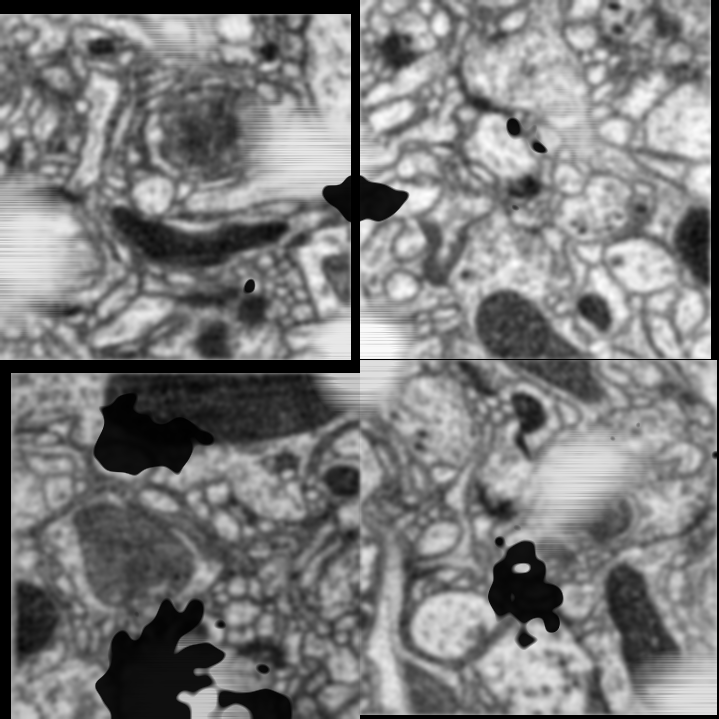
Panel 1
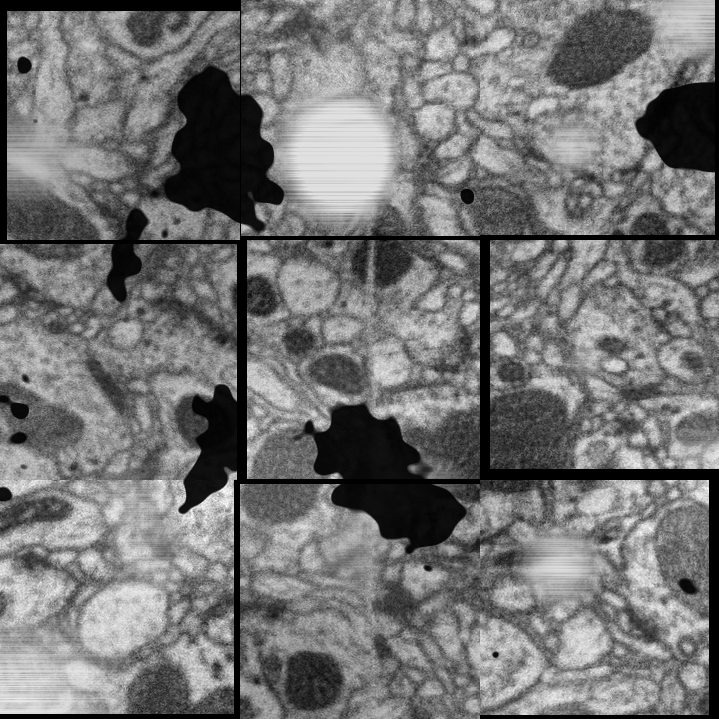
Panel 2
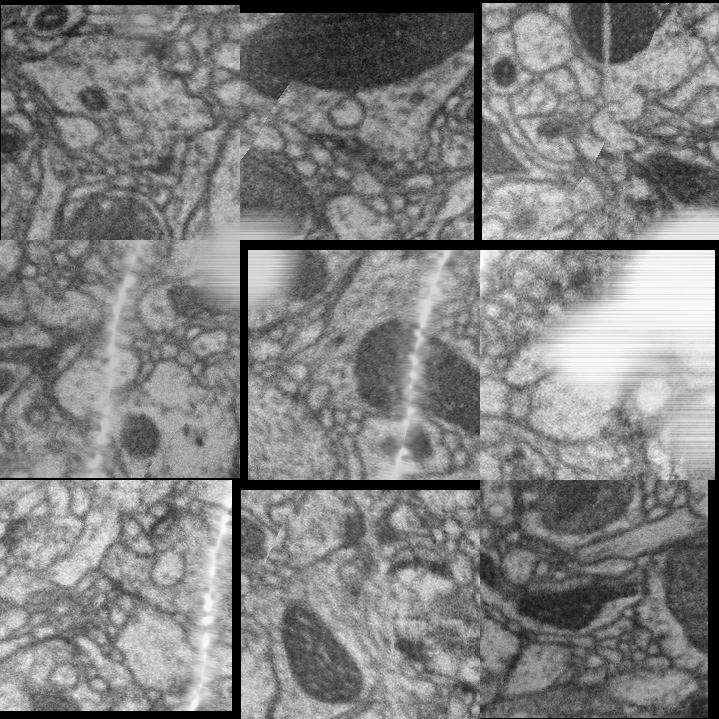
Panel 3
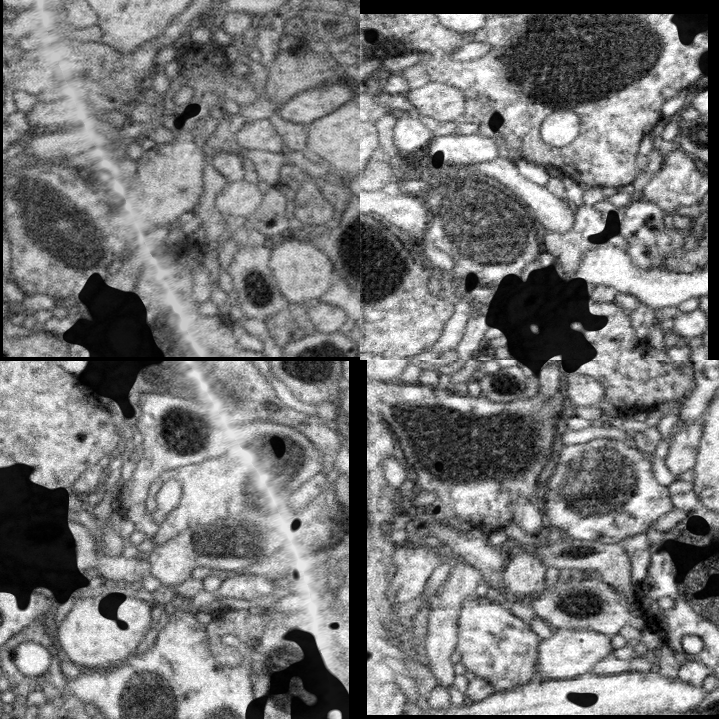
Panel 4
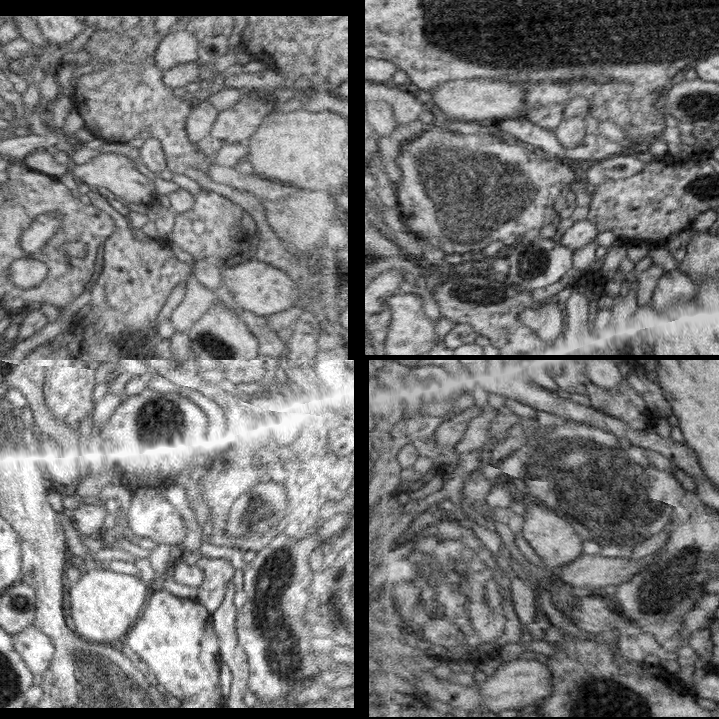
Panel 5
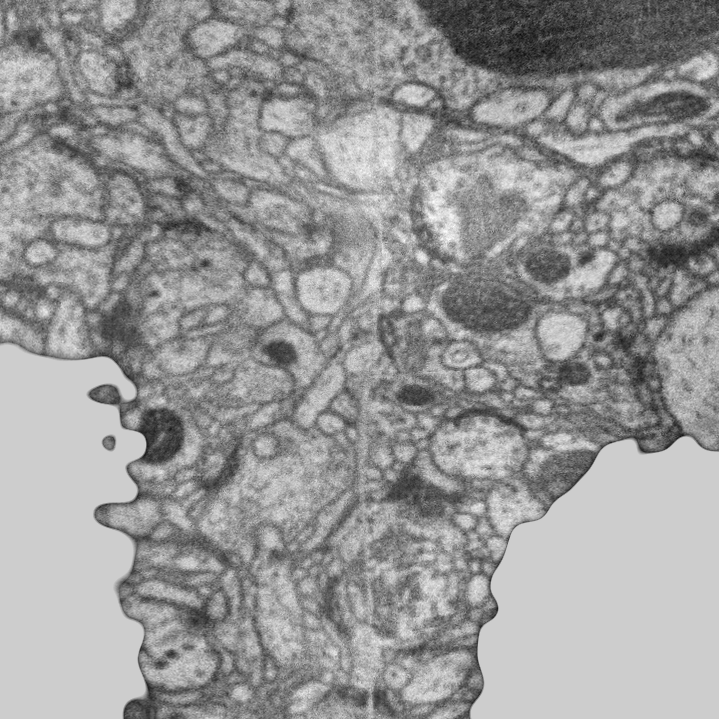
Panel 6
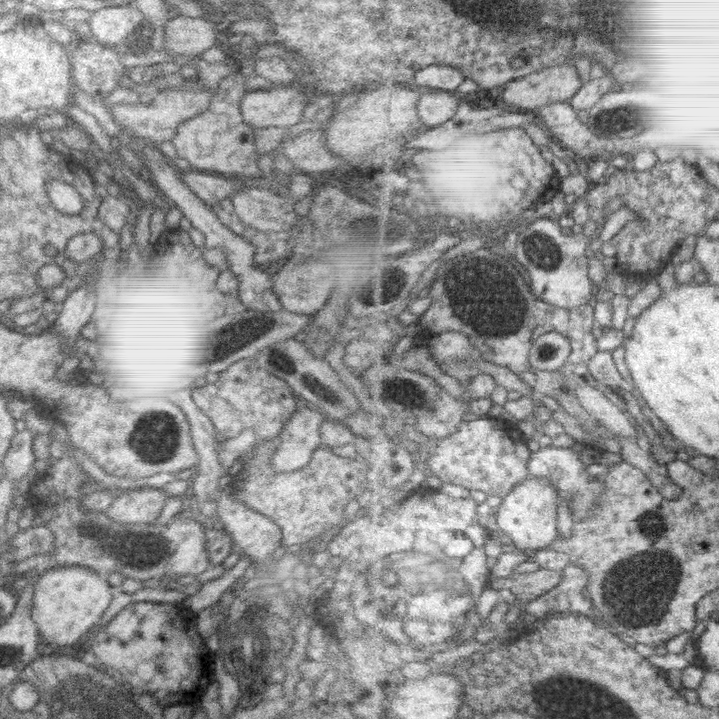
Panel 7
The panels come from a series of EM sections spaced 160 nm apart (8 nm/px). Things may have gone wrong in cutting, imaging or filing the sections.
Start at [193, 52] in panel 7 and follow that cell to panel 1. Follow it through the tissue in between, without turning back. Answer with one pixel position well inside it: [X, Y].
[585, 3]

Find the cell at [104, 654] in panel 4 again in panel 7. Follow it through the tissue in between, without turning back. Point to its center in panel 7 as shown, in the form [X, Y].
[66, 605]

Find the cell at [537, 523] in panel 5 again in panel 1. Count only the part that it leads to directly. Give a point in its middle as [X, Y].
[155, 194]

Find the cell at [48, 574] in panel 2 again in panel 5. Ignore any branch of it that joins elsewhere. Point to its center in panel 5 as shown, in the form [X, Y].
[16, 612]

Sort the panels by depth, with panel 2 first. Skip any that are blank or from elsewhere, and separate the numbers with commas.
2, 4, 3, 1, 5, 6, 7

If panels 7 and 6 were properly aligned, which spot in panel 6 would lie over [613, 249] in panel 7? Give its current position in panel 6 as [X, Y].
[636, 238]

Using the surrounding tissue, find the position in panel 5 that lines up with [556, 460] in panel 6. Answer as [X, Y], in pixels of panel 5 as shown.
[556, 454]

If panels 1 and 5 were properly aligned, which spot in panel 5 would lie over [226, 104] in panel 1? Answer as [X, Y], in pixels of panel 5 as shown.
[602, 460]

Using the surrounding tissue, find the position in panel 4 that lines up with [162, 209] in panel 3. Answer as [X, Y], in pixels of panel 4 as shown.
[646, 450]

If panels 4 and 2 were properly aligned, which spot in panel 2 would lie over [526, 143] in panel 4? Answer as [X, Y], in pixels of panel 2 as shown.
[539, 129]

